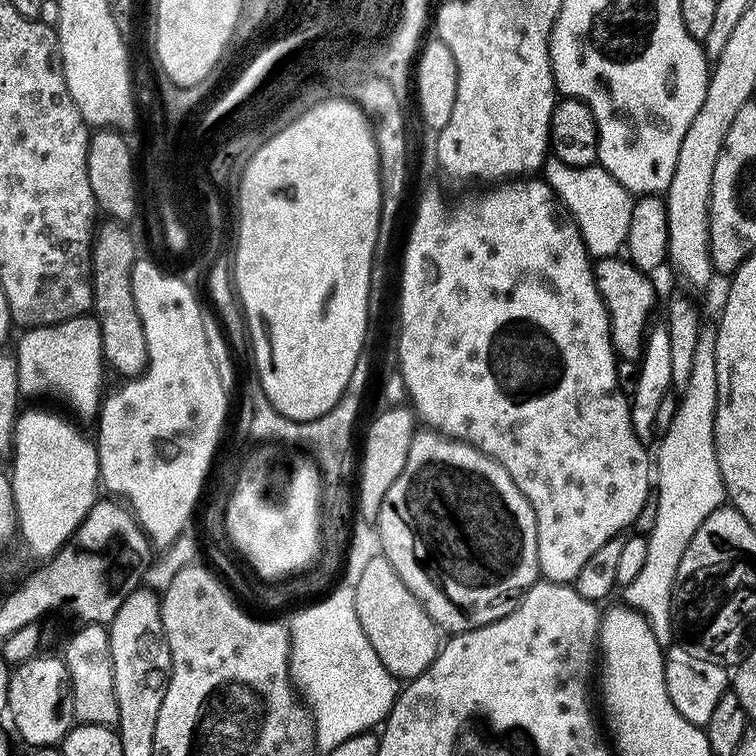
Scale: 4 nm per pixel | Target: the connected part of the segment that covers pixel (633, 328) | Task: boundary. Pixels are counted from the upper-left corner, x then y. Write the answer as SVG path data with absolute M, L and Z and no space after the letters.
M619 255L608 256L604 259L597 259L594 264L596 273L596 285L604 299L604 305L608 311L608 321L610 322L610 338L616 351L617 357L621 360L639 361L644 354L644 337L648 334L652 316L652 307L656 304L656 288L652 285L653 277L635 267L628 258L622 258Z

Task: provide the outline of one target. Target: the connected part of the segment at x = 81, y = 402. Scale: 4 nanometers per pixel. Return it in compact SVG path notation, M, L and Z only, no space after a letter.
M95 315L75 316L66 322L29 328L19 334L14 355L21 397L44 396L49 392L52 396L60 395L68 403L69 413L95 417L106 395L102 334Z

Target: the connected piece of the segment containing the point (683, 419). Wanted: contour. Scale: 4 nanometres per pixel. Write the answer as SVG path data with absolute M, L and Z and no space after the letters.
M701 327L698 347L694 350L694 371L690 386L683 389L674 422L663 433L660 449L654 452L654 504L656 521L646 532L646 563L634 582L623 585L623 603L641 612L661 646L668 646L674 628L674 589L678 581L678 562L694 530L714 514L726 500L724 479L716 457L716 407L718 406L718 366L716 365L716 329Z

